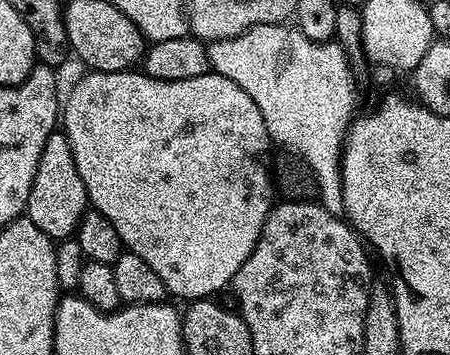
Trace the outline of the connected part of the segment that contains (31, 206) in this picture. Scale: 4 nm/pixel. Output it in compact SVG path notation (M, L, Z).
M57 129L46 141L42 157L38 157L38 173L34 173L34 185L30 189L26 218L38 225L42 233L46 233L54 241L59 241L75 236L76 227L89 207L86 185L82 185L82 177L78 177L78 165L74 165L70 141L63 130Z

